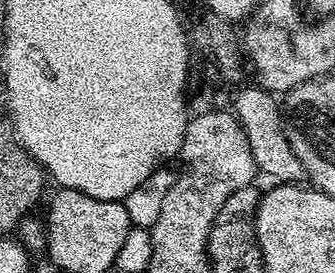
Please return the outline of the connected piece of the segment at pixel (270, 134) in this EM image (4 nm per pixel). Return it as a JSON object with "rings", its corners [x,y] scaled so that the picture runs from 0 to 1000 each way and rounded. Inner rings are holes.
{"rings":[[[767,308],[743,311],[716,319],[704,333],[710,341],[690,381],[690,396],[722,458],[734,509],[743,513],[743,542],[755,557],[764,619],[782,641],[791,634],[839,674],[896,670],[913,637],[904,604],[887,586],[884,564],[872,557],[854,491],[845,484],[842,399],[830,363],[806,333],[788,330]]]}

